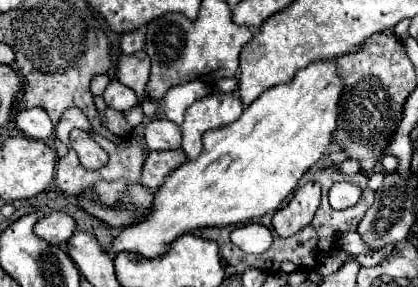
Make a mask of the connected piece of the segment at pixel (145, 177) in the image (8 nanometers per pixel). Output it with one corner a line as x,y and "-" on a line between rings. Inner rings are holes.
151,150
145,158
145,164
143,164
141,184
155,192
165,182
165,176
169,176
185,160
187,158
185,158
183,150
165,150
165,152
153,152

